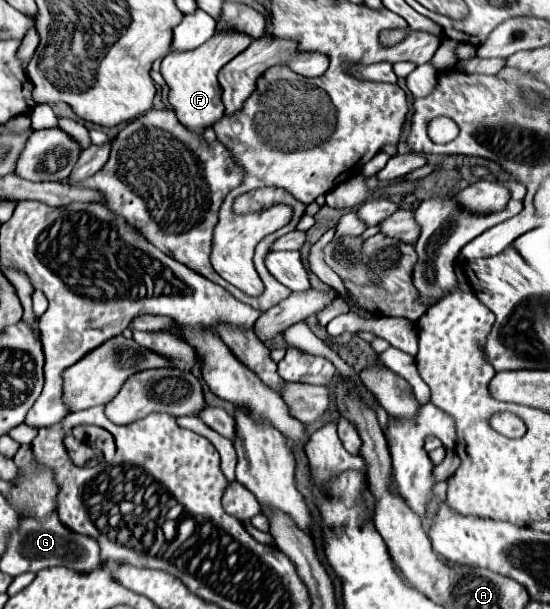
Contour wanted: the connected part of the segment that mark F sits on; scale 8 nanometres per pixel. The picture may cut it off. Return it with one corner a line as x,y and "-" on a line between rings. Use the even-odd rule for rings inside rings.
215,32
205,44
195,48
193,52
171,52
161,62
161,74
169,86
169,104
173,106
181,124
191,130
201,130
205,126
213,126
223,114
225,106
221,100
221,86
217,82
217,72
241,54
251,44
251,38
243,32

